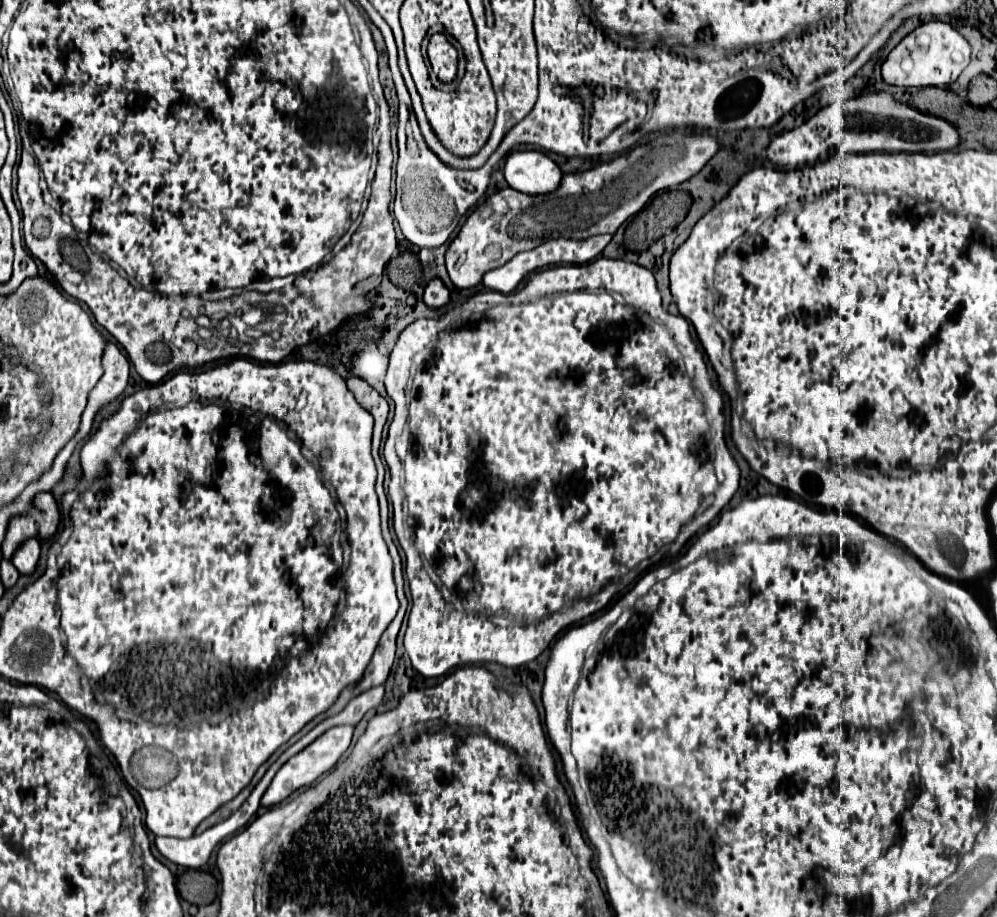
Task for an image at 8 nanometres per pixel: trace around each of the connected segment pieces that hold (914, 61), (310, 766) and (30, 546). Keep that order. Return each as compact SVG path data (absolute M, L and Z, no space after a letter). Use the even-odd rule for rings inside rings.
M939 20L921 24L911 34L907 34L887 56L883 64L883 78L893 86L947 86L957 80L957 76L969 64L971 46L969 42L951 26Z
M335 726L331 728L329 732L325 732L323 736L319 736L313 744L309 744L305 750L301 750L299 754L295 754L293 758L289 758L281 770L277 772L277 776L273 778L271 786L267 788L267 792L263 794L263 800L261 800L261 806L265 808L271 808L279 802L283 802L287 796L291 796L295 790L303 788L303 786L309 786L313 784L321 774L329 772L337 760L343 756L343 752L349 748L351 744L351 736L353 736L353 726Z
M27 540L17 552L15 552L15 556L13 556L13 564L15 564L15 568L19 570L19 574L25 574L25 576L29 576L29 574L33 574L35 572L35 568L37 568L37 562L39 562L39 542L37 540Z

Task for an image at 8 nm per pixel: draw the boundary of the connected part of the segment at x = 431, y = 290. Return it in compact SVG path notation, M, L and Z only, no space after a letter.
M433 278L425 288L423 300L425 300L425 304L429 308L437 310L437 308L441 308L441 306L445 306L449 302L449 290L445 288L445 284L439 278Z

